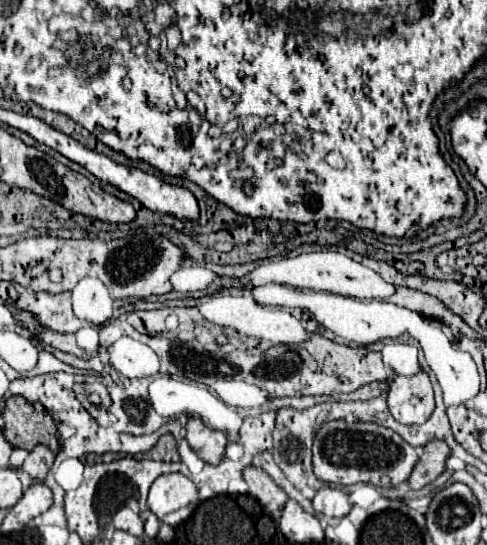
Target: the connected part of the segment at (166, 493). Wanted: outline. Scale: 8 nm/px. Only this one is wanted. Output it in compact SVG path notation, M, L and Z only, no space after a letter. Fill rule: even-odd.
M162 474L154 480L148 494L148 508L162 524L178 526L198 506L198 490L184 474Z

